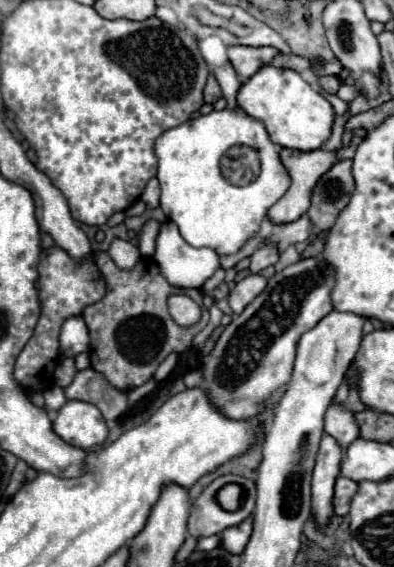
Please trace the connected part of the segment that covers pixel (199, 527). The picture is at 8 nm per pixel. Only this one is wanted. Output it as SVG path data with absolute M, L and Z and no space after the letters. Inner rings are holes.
M221 475L213 483L209 483L201 495L193 501L191 515L187 521L187 529L193 537L209 537L225 531L227 527L239 525L245 517L253 513L255 507L255 483L251 479L239 477L239 475ZM227 483L237 483L245 487L245 501L237 511L225 511L217 503L217 491L227 485Z

